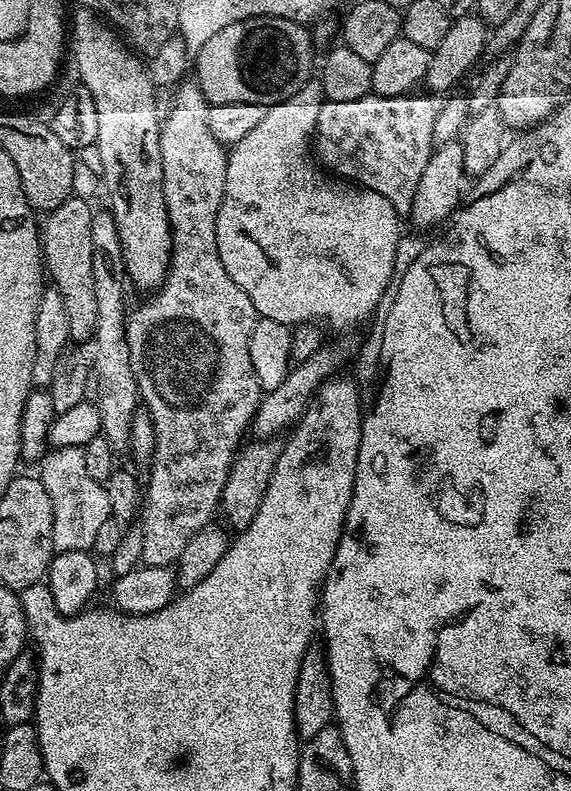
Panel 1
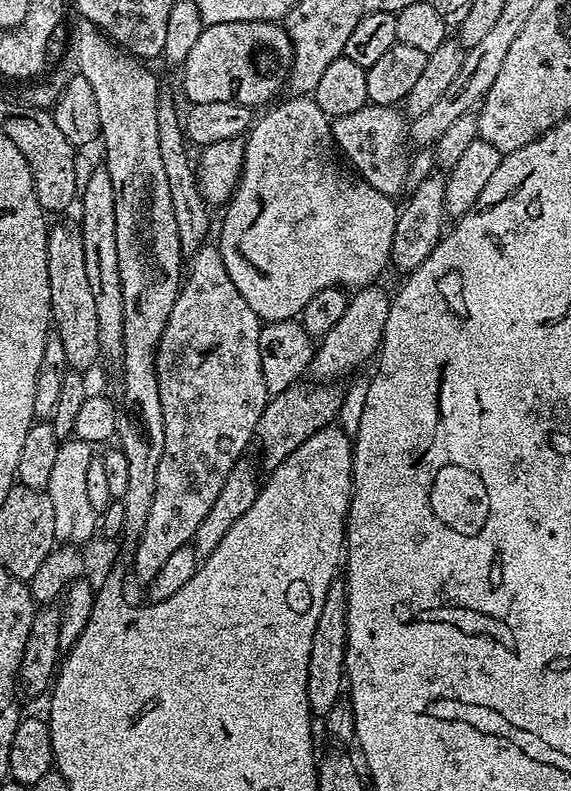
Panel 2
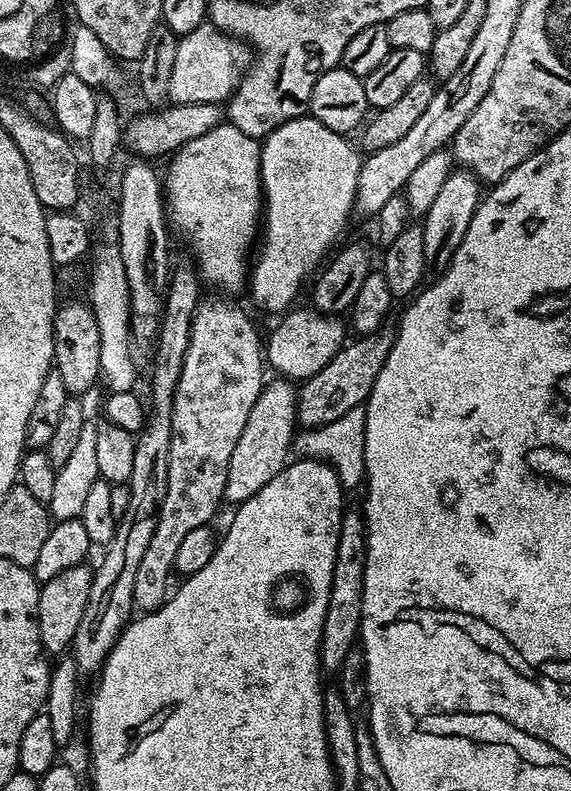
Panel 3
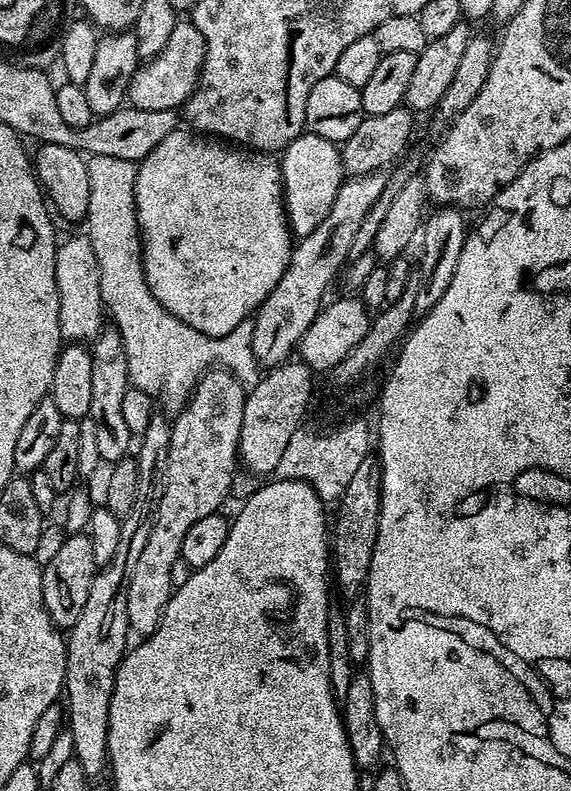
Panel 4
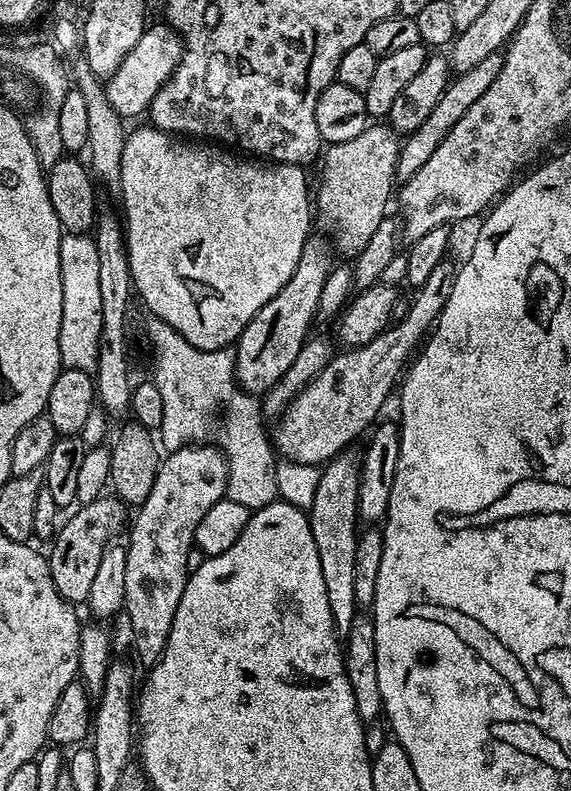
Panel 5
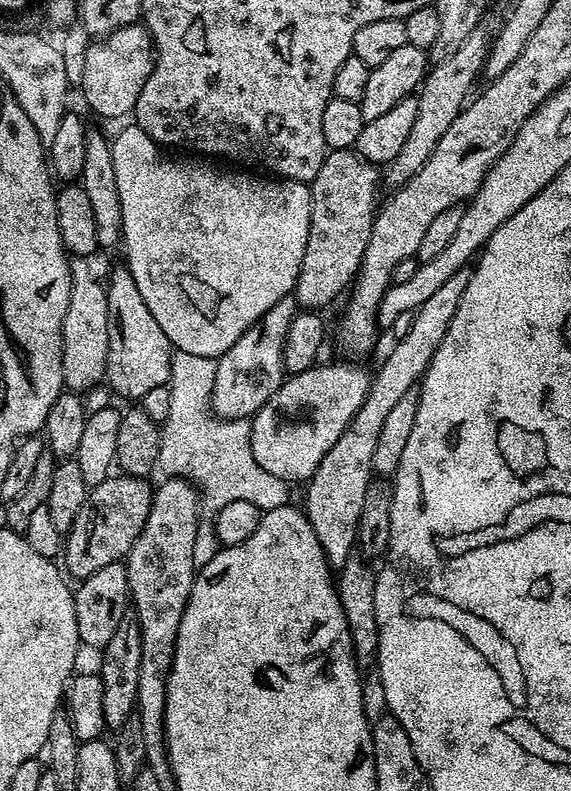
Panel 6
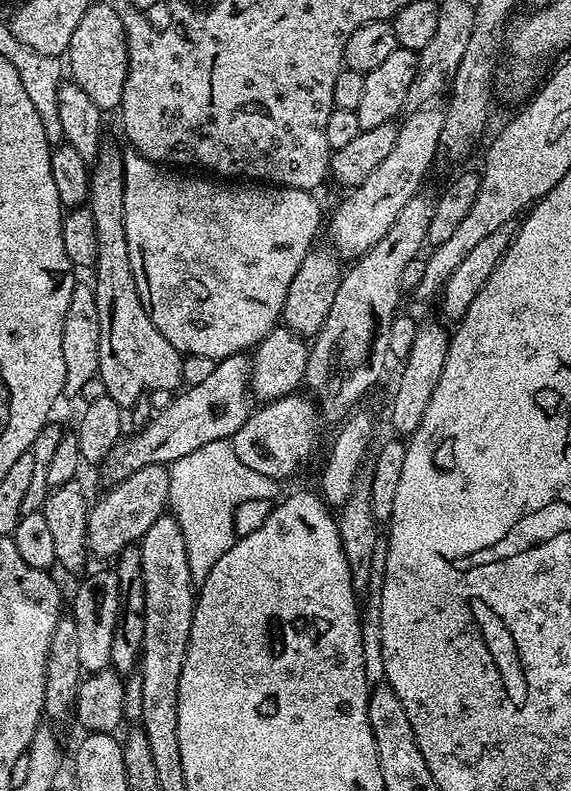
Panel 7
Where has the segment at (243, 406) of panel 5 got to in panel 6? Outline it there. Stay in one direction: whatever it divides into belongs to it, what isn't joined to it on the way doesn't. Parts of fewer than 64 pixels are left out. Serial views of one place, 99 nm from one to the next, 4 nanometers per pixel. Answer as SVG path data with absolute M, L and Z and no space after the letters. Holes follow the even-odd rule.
M173 351L170 390L170 418L160 429L160 449L156 463L168 468L172 478L195 484L203 511L215 514L226 502L254 502L262 510L283 508L289 503L290 486L282 478L262 470L250 450L251 423L248 420L222 420L212 406L216 381L216 360L211 356Z

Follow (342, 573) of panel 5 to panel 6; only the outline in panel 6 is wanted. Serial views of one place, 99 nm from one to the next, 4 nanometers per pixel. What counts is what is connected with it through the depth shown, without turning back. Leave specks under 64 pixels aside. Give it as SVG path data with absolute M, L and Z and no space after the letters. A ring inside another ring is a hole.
M467 271L454 273L450 278L446 278L443 286L427 302L422 302L422 306L416 309L410 330L405 337L395 341L396 348L389 350L388 357L380 364L380 369L374 372L366 402L362 402L350 426L342 430L342 438L338 438L338 442L330 446L326 458L318 462L318 470L314 470L311 480L307 481L308 493L304 496L302 511L310 526L314 526L314 534L318 534L318 542L333 569L339 570L347 560L353 559L362 502L365 501L367 488L372 486L374 481L374 450L378 446L382 425L386 423L390 409L420 382L438 346L442 346L442 338L446 338L446 330L450 330L454 310L458 310L458 302L462 302L468 278Z

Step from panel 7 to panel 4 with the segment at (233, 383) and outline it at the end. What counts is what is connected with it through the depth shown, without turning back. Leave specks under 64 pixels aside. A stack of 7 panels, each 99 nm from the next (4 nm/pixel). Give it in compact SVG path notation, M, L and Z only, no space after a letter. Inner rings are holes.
M380 170L349 175L334 198L330 214L326 214L310 234L295 241L292 257L282 278L278 278L278 286L270 290L254 316L252 349L265 369L285 363L299 349L300 339L310 330L310 322L314 322L325 303L328 287L335 280L337 283L342 269L349 263L354 234L358 234L358 226L362 226L362 218L366 218L370 206L378 202L387 182L388 176Z

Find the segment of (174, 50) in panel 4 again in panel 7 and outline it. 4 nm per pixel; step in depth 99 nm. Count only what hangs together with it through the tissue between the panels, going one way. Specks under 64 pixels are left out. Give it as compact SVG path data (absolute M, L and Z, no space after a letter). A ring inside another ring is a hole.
M93 2L86 10L86 14L82 14L82 19L70 37L66 68L67 71L68 68L72 71L71 83L82 86L82 91L89 96L90 102L94 102L94 106L101 110L119 109L128 73L128 43L122 18L118 18L111 3Z

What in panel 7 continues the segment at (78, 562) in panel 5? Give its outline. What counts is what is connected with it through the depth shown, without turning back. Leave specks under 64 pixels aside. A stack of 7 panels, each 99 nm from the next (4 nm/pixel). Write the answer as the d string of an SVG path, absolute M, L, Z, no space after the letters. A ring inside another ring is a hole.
M147 464L142 470L131 472L127 480L117 480L111 486L113 488L88 509L88 551L93 557L118 557L124 549L140 541L168 508L170 474L165 465Z

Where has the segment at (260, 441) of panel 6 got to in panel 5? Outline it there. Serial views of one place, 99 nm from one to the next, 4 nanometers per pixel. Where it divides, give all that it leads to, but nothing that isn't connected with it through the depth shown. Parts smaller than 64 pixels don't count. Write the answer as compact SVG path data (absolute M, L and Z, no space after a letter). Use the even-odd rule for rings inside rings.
M445 258L442 262L438 262L438 266L434 266L434 271L430 273L430 278L426 278L422 287L415 289L410 300L408 316L395 321L391 326L385 328L382 334L378 334L378 338L366 342L362 347L341 351L341 356L340 353L333 355L332 361L324 367L322 374L315 376L289 402L287 408L280 413L275 421L277 424L276 436L274 432L274 448L283 459L294 463L323 466L333 456L341 455L347 449L344 448L347 444L354 443L360 435L363 437L377 423L378 417L376 415L383 410L388 395L391 392L393 395L414 349L431 333L436 319L442 314L442 310L450 298L450 290L457 271L457 265L455 263L452 265L451 259Z

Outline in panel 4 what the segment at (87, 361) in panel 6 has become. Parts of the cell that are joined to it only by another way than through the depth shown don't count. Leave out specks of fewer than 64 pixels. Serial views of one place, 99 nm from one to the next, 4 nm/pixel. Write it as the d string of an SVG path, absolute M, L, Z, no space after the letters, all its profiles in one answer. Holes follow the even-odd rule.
M86 234L64 239L57 245L55 254L55 281L59 292L59 328L61 337L71 343L90 342L104 326L101 302L101 274L94 246Z

